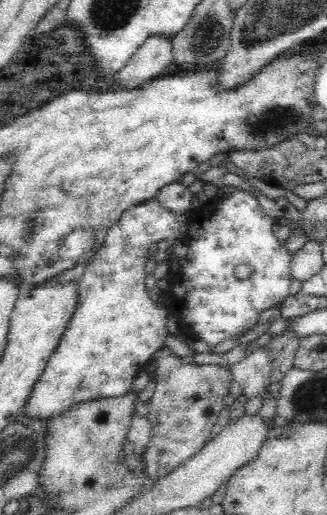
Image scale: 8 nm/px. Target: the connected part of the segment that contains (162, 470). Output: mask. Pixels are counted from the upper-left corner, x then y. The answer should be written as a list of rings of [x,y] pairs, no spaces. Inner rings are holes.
[[[166,346],[153,356],[153,375],[156,386],[146,415],[151,424],[151,436],[144,460],[146,476],[157,480],[194,456],[206,440],[210,440],[215,428],[223,421],[224,398],[229,395],[233,376],[222,365],[196,365],[184,361]]]

